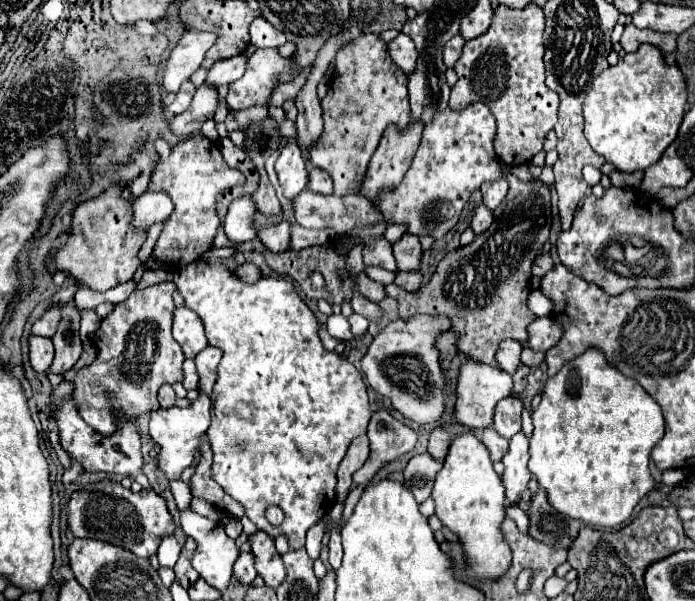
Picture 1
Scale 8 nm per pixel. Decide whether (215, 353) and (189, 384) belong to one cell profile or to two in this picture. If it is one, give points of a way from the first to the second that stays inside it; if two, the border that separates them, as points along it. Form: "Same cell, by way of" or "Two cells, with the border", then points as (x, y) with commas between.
Two cells, with the border (194, 359), (199, 374), (199, 390)

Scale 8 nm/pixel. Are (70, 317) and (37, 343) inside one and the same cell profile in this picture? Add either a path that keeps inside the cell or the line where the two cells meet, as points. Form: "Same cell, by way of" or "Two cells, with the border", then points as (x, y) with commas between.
Two cells, with the border (46, 373), (46, 370), (52, 365), (55, 356), (55, 350), (52, 339)

